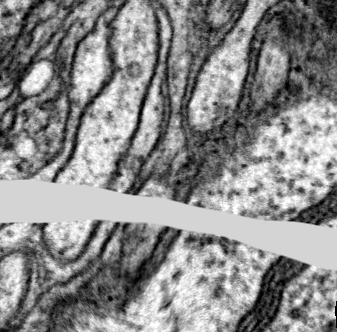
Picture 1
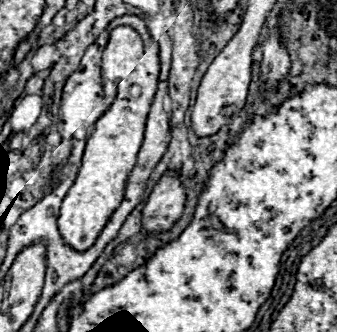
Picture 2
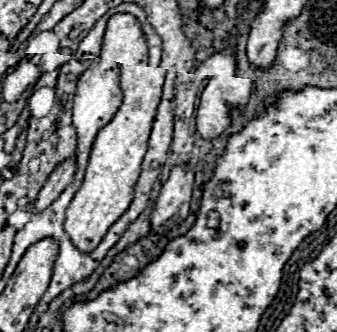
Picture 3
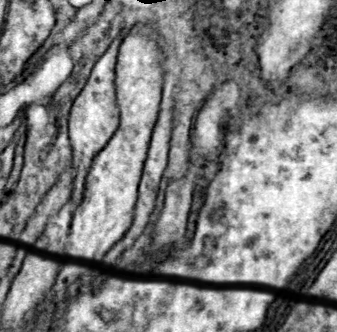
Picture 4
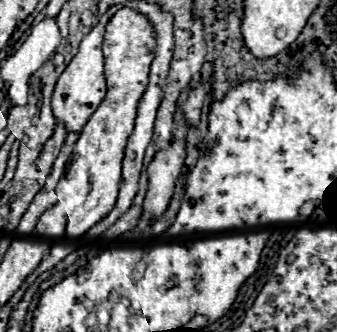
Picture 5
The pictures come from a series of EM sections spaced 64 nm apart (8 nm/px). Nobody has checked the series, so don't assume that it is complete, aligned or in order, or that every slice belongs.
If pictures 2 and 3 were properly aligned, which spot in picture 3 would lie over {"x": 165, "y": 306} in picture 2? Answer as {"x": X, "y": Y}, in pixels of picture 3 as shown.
{"x": 168, "y": 314}

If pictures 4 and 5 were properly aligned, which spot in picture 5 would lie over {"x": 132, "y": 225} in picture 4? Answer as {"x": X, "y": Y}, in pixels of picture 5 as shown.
{"x": 113, "y": 209}

